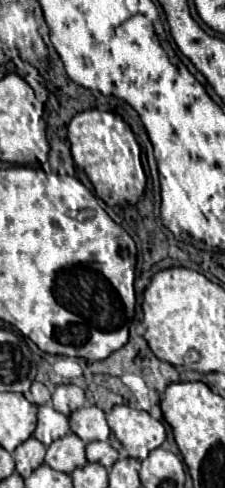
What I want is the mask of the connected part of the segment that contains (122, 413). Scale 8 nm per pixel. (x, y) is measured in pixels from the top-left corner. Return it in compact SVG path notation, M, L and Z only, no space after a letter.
M115 405L107 415L111 429L109 443L121 457L145 459L153 449L165 441L165 427L153 419L147 411L133 409L129 405Z

